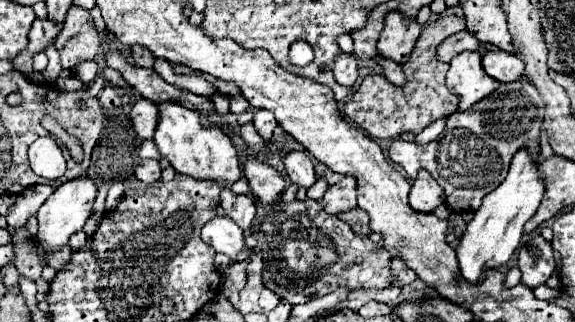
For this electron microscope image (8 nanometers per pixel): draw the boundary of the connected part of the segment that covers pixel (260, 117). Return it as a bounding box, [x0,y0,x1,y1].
[254,109,276,141]

